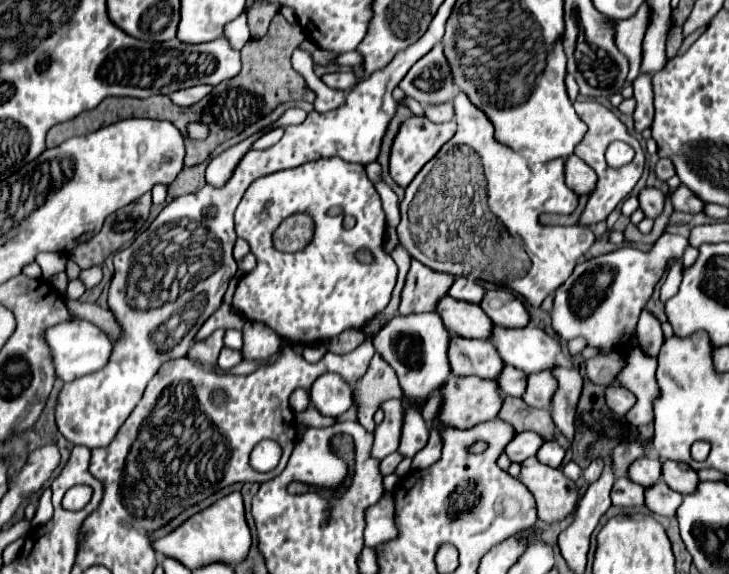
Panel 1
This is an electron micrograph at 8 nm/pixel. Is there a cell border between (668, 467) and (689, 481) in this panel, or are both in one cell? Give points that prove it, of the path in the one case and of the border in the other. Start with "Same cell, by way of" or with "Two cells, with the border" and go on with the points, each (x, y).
Same cell, by way of (679, 475)

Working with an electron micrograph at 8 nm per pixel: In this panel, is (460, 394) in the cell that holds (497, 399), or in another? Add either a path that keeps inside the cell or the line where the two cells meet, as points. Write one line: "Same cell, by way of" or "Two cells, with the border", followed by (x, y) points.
Same cell, by way of (463, 393)

